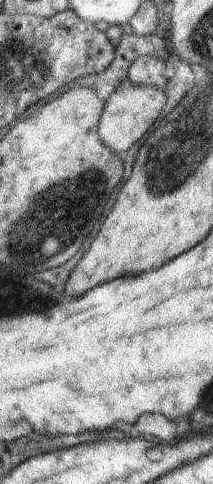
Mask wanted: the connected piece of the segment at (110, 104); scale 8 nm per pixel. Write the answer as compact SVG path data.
M134 84L129 88L118 86L105 101L103 112L97 127L97 133L103 144L120 156L138 141L146 131L150 130L162 108L167 102L167 93L154 86Z

